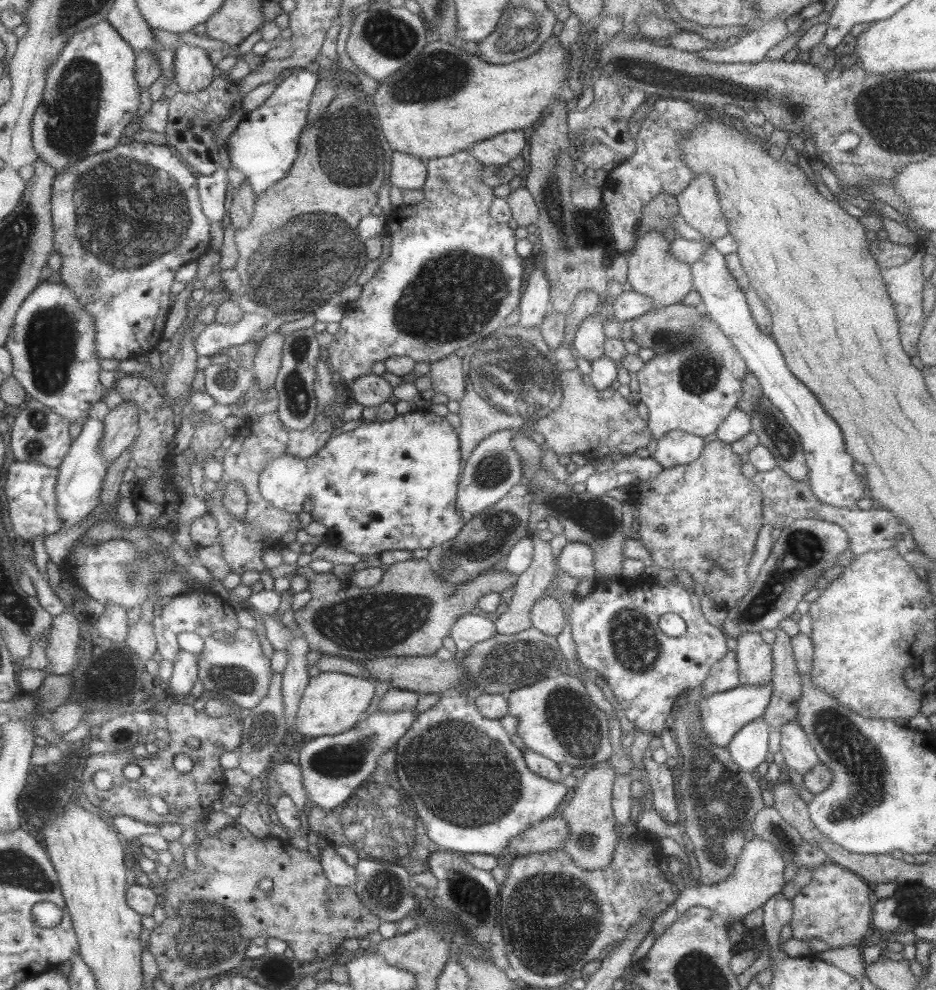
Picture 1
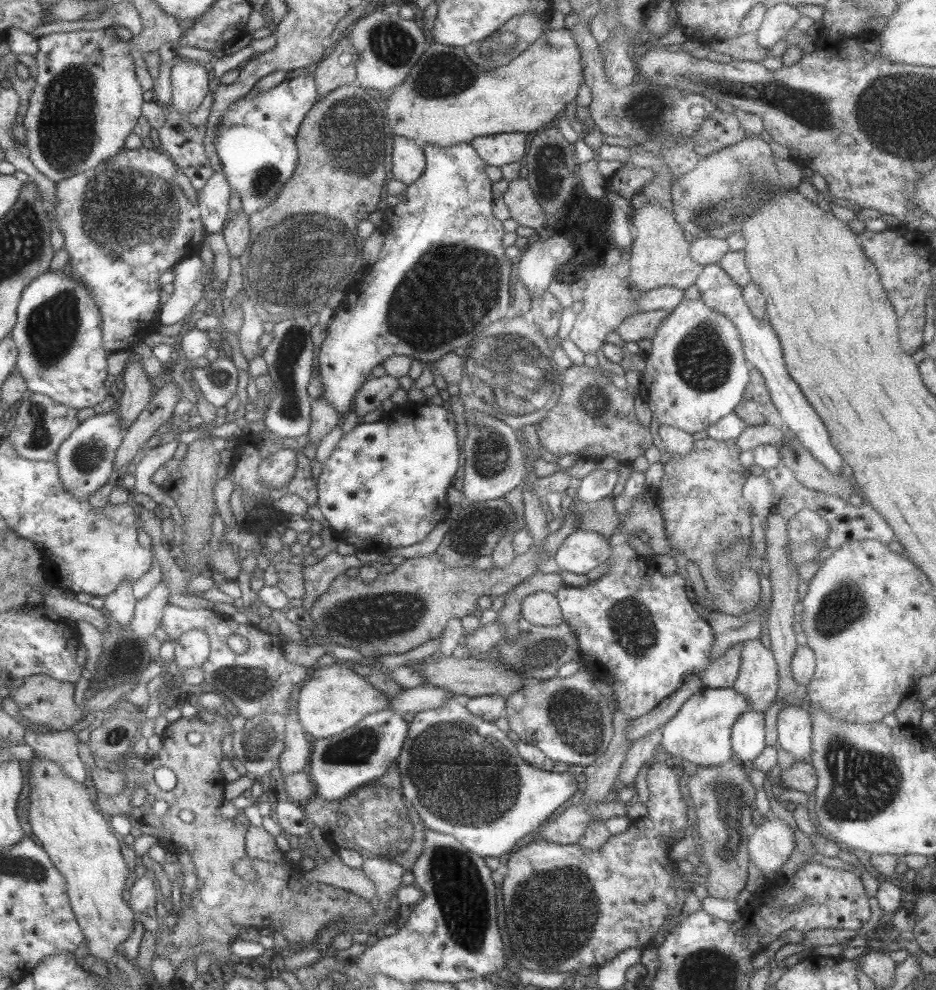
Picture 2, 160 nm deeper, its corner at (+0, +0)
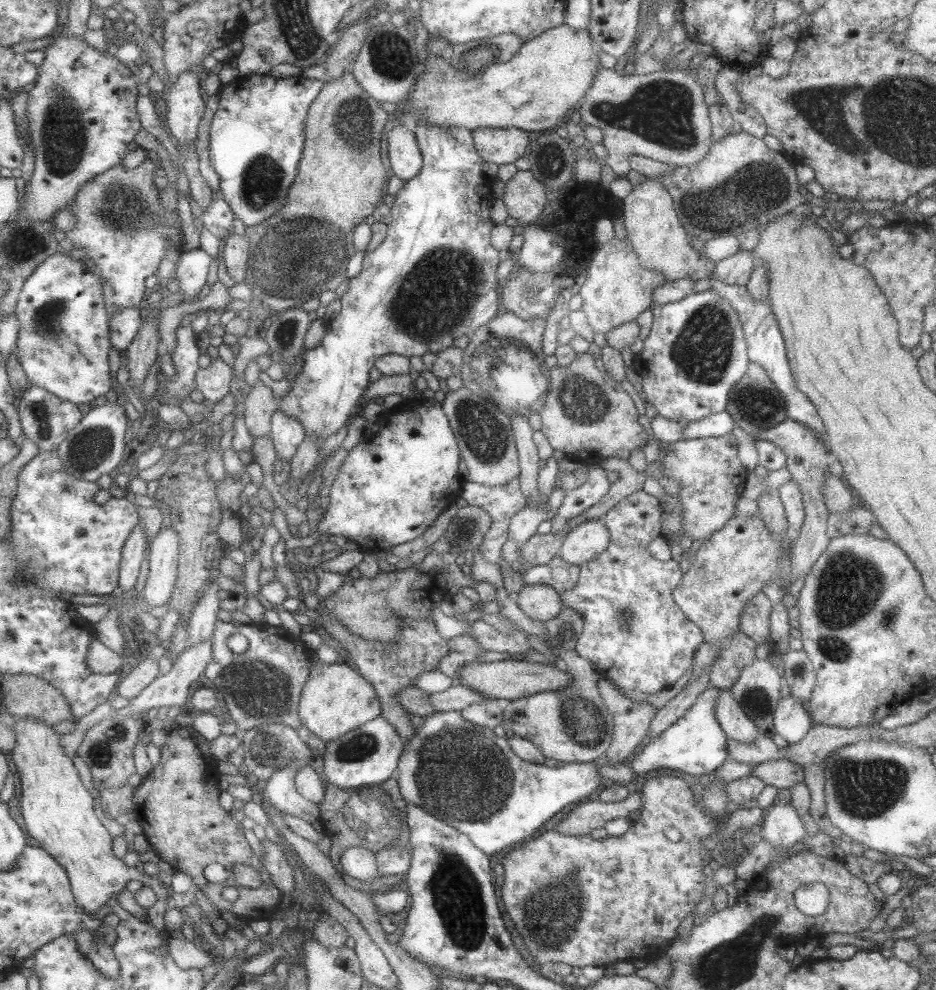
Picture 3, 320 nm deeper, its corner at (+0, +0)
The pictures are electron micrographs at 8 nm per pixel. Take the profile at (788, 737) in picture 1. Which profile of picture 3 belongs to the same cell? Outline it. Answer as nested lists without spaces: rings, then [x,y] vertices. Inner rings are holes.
[[[791,695],[779,697],[772,721],[774,734],[779,734],[787,743],[799,742],[811,727],[804,703]]]

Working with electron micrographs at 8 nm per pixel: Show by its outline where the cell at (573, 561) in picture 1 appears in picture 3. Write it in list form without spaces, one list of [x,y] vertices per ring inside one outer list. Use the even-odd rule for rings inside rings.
[[[600,518],[580,522],[565,534],[558,554],[570,565],[593,560],[609,544],[610,534]]]

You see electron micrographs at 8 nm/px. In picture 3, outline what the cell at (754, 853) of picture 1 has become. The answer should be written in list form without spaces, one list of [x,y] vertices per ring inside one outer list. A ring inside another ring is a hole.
[[[772,804],[763,813],[763,823],[755,829],[754,837],[773,846],[772,849],[791,848],[805,837],[805,828],[790,804]]]

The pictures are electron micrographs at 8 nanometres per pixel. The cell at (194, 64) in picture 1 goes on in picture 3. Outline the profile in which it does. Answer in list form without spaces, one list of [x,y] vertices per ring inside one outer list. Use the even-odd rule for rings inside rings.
[[[199,73],[182,74],[173,86],[165,85],[162,92],[168,94],[167,129],[179,139],[180,146],[196,142],[207,110]]]

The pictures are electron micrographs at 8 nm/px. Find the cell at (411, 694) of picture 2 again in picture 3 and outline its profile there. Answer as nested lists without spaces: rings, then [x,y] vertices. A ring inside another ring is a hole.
[[[454,683],[443,692],[433,691],[428,695],[436,712],[460,711],[462,708],[471,706],[478,701],[489,699],[484,694],[478,693],[461,683]]]

